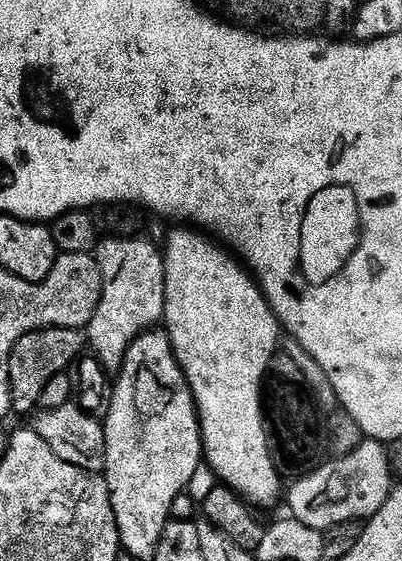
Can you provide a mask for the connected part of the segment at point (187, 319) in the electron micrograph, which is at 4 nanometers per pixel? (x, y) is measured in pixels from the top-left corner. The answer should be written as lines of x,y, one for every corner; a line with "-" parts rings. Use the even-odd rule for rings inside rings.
177,226
169,236
169,241
163,244
163,255
165,257
165,318
163,321
164,331
167,333
175,358
179,366
185,371
185,377
189,383
189,388
193,392
193,401
197,403
197,419
201,422
201,442
203,445
203,460
208,464
209,469
217,476
218,481
226,488
232,488
246,504
254,509
269,508
277,499
282,499
281,483
283,477
275,463
275,457
269,451
269,433
265,430
265,415
261,412
261,383
265,377
265,372
269,368
269,363
273,356
278,355
277,332
279,325
271,306
267,302
265,295
261,293
261,286
253,279
248,268
226,250
216,239
202,234
189,226

